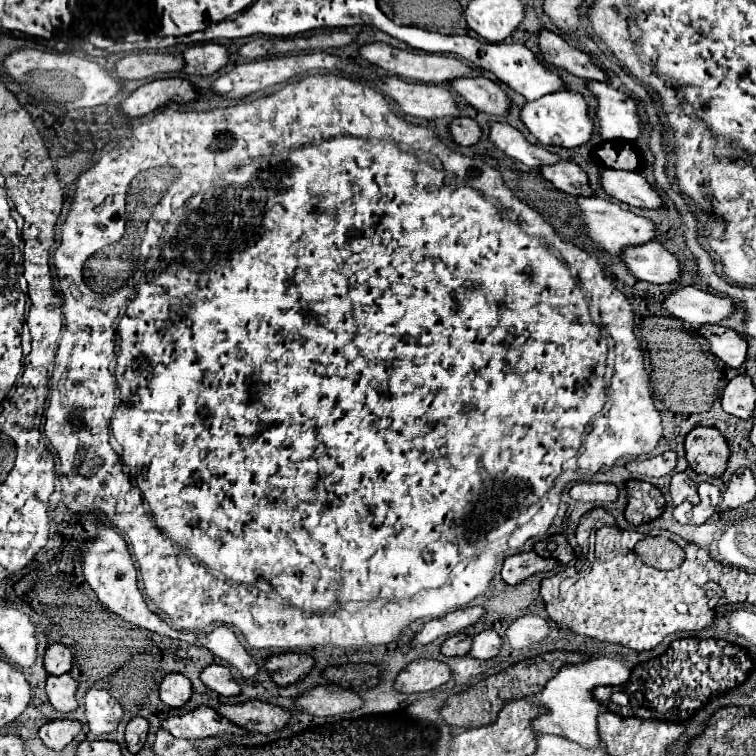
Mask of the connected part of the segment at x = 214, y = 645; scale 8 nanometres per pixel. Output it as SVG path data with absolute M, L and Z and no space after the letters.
M219 626L209 634L199 634L197 640L201 646L215 652L221 660L235 666L243 678L251 678L257 672L257 664L253 662L251 654L241 646L231 628Z

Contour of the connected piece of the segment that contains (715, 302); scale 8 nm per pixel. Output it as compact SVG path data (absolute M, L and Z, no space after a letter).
M683 286L671 290L663 298L663 308L685 322L693 322L693 326L701 324L717 324L733 312L731 298L723 298L711 292L703 292L695 286Z

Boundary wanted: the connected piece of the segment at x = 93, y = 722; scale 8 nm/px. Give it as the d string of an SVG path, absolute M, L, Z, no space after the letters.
M87 690L85 694L85 718L87 726L95 736L113 732L119 724L119 718L123 714L123 708L113 698L111 706L111 694L105 690Z

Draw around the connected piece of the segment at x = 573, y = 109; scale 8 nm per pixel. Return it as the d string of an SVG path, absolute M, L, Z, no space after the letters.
M569 90L553 92L533 102L525 102L521 108L521 122L537 138L539 144L557 144L565 148L575 148L585 144L593 132L593 124L587 116L587 102L583 100L581 94Z

